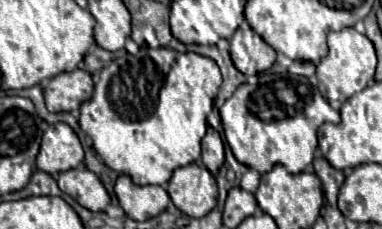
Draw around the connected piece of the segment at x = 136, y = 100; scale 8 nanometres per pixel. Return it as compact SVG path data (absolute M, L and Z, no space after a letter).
M146 48L146 56L122 56L122 58L116 58L112 60L110 66L102 68L100 70L100 76L98 76L98 82L96 82L96 88L94 88L94 94L88 102L84 102L80 106L80 128L92 138L92 144L94 144L94 150L102 156L104 164L112 170L118 170L126 176L132 176L132 180L136 180L136 184L166 184L172 176L172 172L180 166L188 166L192 162L196 162L201 157L201 140L202 136L206 134L206 128L208 128L208 122L206 122L206 116L208 112L212 110L214 106L214 98L218 94L218 88L222 84L222 76L220 76L220 70L216 66L214 60L210 58L204 58L204 56L198 56L198 54L192 54L192 52L186 52L186 54L180 54L180 52L174 52L170 48Z

